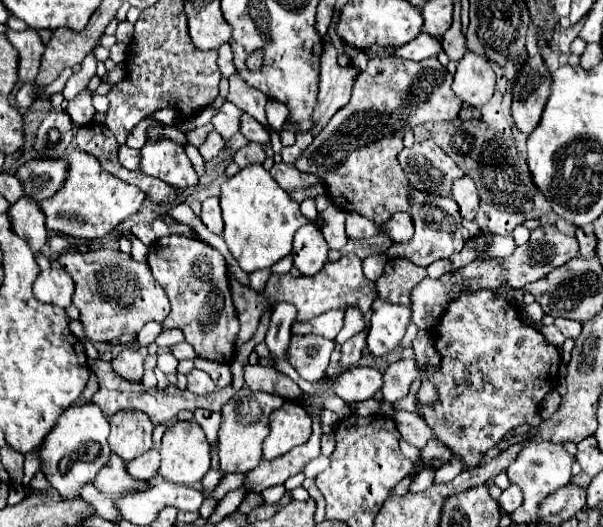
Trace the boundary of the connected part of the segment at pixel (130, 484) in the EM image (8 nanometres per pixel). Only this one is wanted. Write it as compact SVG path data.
M114 453L110 455L108 465L102 467L98 477L94 479L94 485L98 487L98 491L102 491L110 497L118 497L124 493L134 493L134 491L140 493L140 491L146 491L150 487L148 481L132 479L126 471L126 463Z

